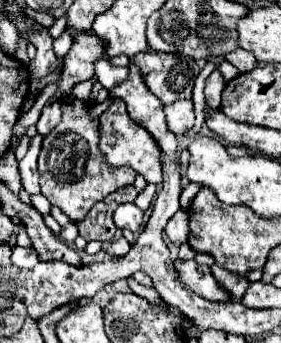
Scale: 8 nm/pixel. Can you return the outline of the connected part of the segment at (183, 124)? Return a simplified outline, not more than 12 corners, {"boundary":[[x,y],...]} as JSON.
{"boundary":[[193,103],[165,107],[167,125],[175,135],[193,127]]}

